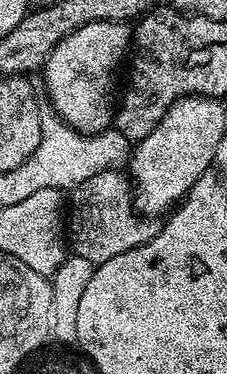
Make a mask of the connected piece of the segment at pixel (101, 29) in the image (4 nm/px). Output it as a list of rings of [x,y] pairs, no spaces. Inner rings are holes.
[[[125,21],[84,23],[84,27],[64,35],[44,66],[49,108],[81,133],[103,133],[111,128],[116,112],[114,84],[118,81],[118,68],[123,68],[131,49],[132,29]]]

